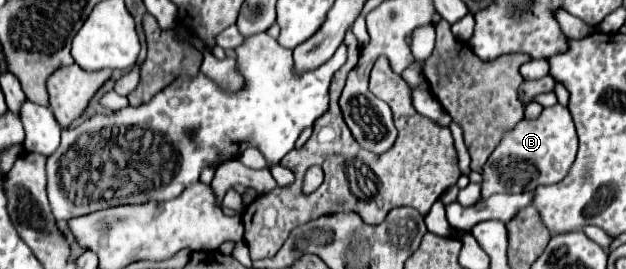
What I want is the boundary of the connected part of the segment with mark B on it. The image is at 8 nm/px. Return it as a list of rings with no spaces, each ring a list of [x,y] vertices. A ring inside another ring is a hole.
[[[555,104],[545,108],[539,118],[523,118],[501,136],[501,142],[483,166],[481,198],[495,192],[531,192],[541,184],[555,184],[565,178],[577,154],[577,132],[569,108]]]

